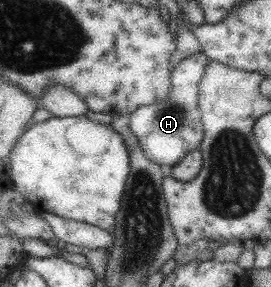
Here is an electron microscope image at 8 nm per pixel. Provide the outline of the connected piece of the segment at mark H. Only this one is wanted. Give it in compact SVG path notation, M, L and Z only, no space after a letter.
M197 51L169 68L170 91L157 103L137 108L129 117L129 127L144 155L158 165L176 165L189 151L199 147L203 127L198 110L198 84L208 60Z

